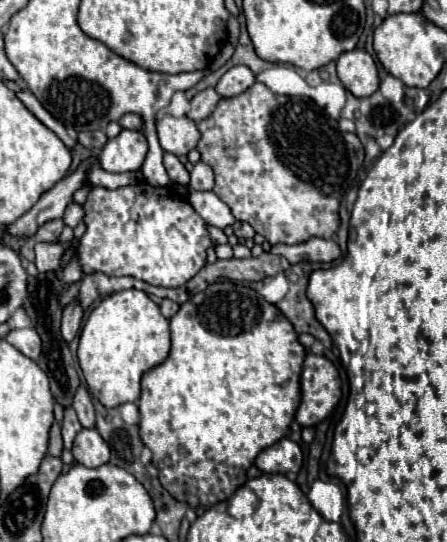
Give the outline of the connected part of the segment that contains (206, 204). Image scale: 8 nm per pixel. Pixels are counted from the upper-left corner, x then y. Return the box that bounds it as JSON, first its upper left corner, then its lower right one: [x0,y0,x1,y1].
[188,191,236,229]

